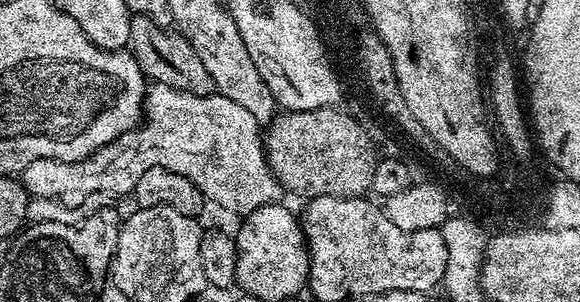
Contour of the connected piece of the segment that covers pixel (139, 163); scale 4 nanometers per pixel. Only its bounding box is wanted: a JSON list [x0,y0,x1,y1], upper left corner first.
[20,83,284,218]

